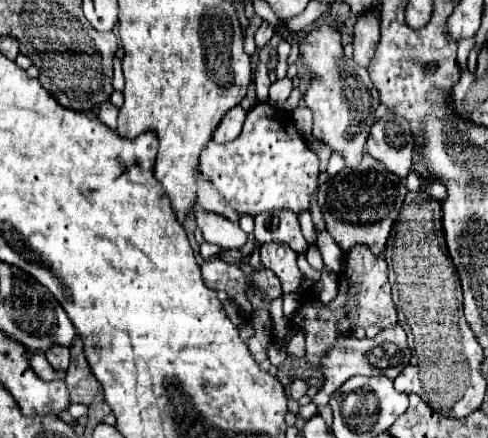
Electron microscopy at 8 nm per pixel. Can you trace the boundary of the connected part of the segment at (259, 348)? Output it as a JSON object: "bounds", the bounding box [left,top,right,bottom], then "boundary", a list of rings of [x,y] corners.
{"bounds":[201,258,283,364],"boundary":[[[213,258],[213,260],[205,260],[201,264],[201,274],[203,274],[203,280],[209,288],[217,290],[217,292],[225,292],[231,300],[235,300],[239,304],[239,308],[243,310],[243,316],[245,320],[253,326],[253,336],[249,338],[247,346],[249,346],[249,352],[253,354],[253,358],[261,364],[263,360],[267,360],[267,346],[273,344],[273,322],[271,322],[271,314],[269,314],[269,306],[275,298],[283,296],[283,290],[281,290],[281,284],[277,280],[277,276],[267,270],[267,268],[253,268],[253,274],[245,274],[239,266],[233,266],[233,264],[227,264],[223,262],[221,258]]]}

